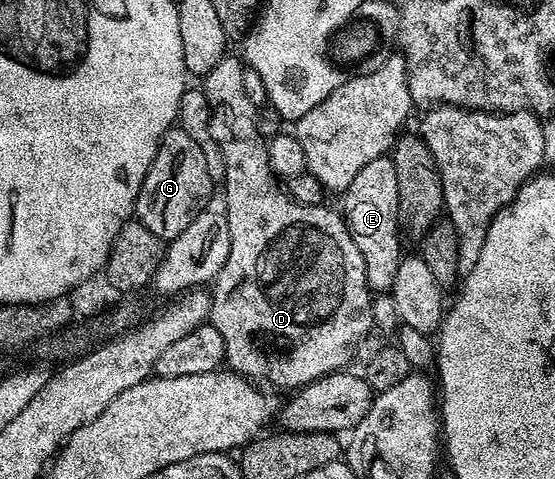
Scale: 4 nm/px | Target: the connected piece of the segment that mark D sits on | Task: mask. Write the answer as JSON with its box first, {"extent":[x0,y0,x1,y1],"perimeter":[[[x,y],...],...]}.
{"extent":[201,54,375,390],"perimeter":[[[234,54],[224,56],[223,60],[217,62],[217,66],[213,66],[213,70],[207,73],[201,84],[203,91],[209,98],[212,117],[218,123],[220,120],[231,131],[228,136],[220,135],[218,137],[225,158],[225,178],[221,188],[222,191],[227,191],[225,211],[229,222],[229,258],[225,258],[225,266],[221,266],[221,270],[216,274],[213,281],[213,287],[210,289],[211,314],[209,322],[217,328],[221,338],[224,339],[225,364],[230,371],[237,372],[240,376],[246,376],[252,382],[262,382],[275,390],[280,390],[279,388],[298,390],[305,384],[312,384],[317,378],[328,376],[330,372],[346,369],[350,365],[347,363],[350,362],[355,347],[370,334],[371,327],[375,324],[375,316],[371,313],[373,293],[371,287],[367,285],[365,258],[361,258],[361,250],[357,250],[357,242],[353,242],[353,238],[349,234],[346,219],[336,209],[335,213],[333,209],[325,208],[326,206],[322,203],[307,205],[295,200],[285,191],[284,185],[271,171],[267,157],[267,145],[264,137],[260,136],[257,130],[257,118],[255,117],[257,106],[253,102],[249,102],[249,98],[245,94],[245,64],[240,57],[239,60]]]}

